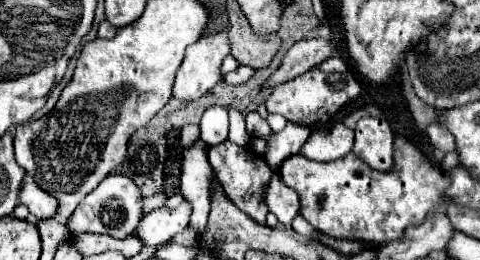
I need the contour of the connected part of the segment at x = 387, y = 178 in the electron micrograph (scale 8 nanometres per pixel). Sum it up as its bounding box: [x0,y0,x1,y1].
[279,138,451,244]

